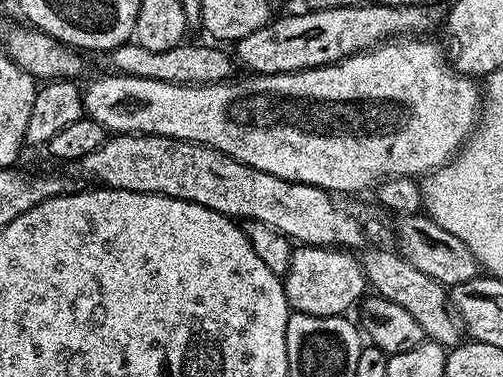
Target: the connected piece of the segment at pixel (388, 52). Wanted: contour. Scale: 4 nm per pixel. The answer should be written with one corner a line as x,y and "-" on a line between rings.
393,38
377,44
374,48
369,48
367,52
358,52
355,56
339,60
337,64
327,64
321,68
307,68
301,72
279,72
269,76
248,74
243,77
245,80
229,78
219,84
171,84
150,78
107,74
108,76
98,77
89,88
83,89
84,111
87,119
98,122
112,134
165,136
185,140
191,144
205,144
207,148
218,150
254,170
274,174
283,180
292,181
293,184
313,184
314,187
324,188
333,194
356,194
352,192
360,192
363,188
375,189
381,180
388,180
391,176
420,178
433,172
436,168
447,164
459,152
465,140
472,135
473,128
476,127
482,103
481,85
473,77
464,76
449,66
441,45
439,48
434,41
428,39
432,38

